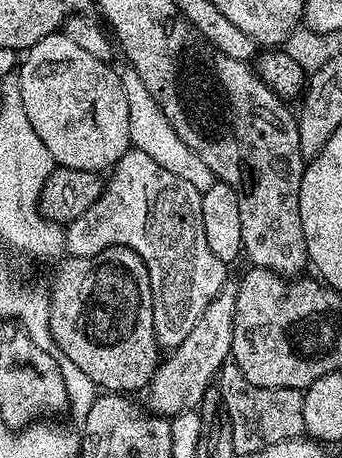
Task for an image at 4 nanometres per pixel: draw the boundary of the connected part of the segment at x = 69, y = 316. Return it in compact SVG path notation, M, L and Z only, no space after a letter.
M108 247L90 259L65 257L57 265L48 292L49 328L58 351L71 357L102 392L133 393L129 391L148 387L159 362L159 348L143 261L129 247Z

